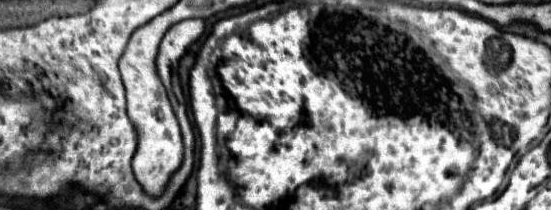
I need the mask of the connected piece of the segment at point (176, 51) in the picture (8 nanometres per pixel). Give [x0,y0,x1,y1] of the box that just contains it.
[155,19,205,149]

